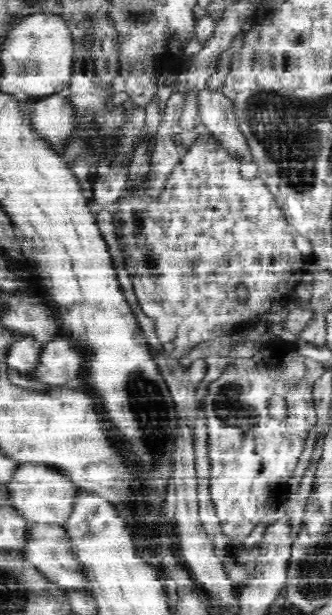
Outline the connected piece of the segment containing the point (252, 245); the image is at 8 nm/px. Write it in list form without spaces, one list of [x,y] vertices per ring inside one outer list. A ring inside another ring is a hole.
[[[212,135],[199,137],[192,143],[170,174],[162,196],[151,200],[145,194],[144,186],[139,190],[134,200],[119,202],[118,210],[124,220],[122,250],[126,250],[126,268],[134,278],[132,284],[138,304],[154,321],[160,336],[158,340],[172,358],[180,358],[188,348],[195,348],[202,340],[223,337],[222,332],[232,330],[236,324],[252,326],[274,302],[289,302],[304,270],[304,256],[296,248],[295,236],[290,230],[294,226],[288,222],[269,186],[258,176],[252,179],[242,177],[240,161],[230,157]],[[240,282],[244,282],[248,290],[248,304],[244,306],[234,292]],[[278,282],[288,282],[288,286],[278,288]]]

